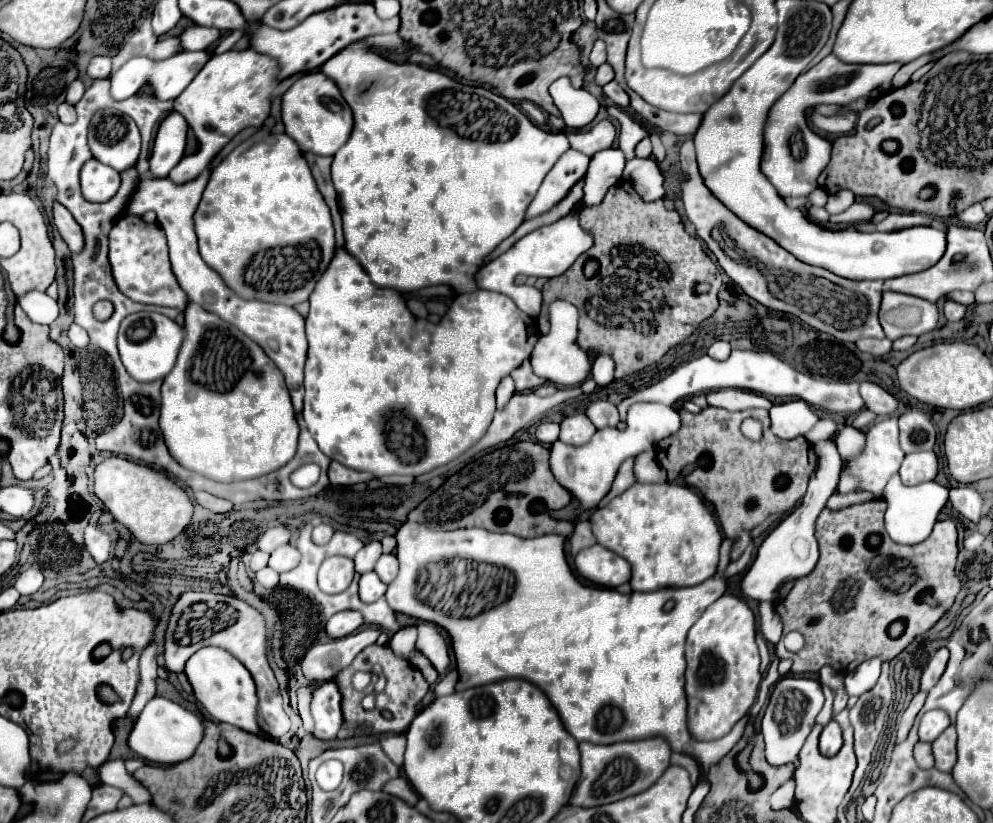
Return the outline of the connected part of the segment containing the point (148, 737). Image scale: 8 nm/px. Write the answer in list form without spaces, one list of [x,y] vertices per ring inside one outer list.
[[[152,698],[142,714],[138,716],[130,738],[128,746],[144,760],[156,762],[156,764],[178,764],[194,756],[198,744],[204,738],[204,718],[182,708],[180,704],[174,704],[166,698]]]

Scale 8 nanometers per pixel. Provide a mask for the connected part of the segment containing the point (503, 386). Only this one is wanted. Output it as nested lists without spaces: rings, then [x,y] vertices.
[[[506,376],[506,378],[500,382],[498,390],[496,390],[498,410],[500,410],[500,408],[504,408],[504,406],[508,404],[508,400],[514,396],[514,392],[516,392],[516,388],[514,388],[514,384],[512,384],[512,378],[510,378],[510,376]]]

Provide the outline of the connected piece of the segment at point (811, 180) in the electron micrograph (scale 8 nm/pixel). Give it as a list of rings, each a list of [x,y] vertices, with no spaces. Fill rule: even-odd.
[[[828,54],[816,66],[802,72],[794,80],[794,84],[788,88],[788,92],[784,92],[778,98],[778,102],[772,106],[768,122],[766,122],[764,152],[762,152],[760,170],[770,180],[770,184],[778,190],[778,194],[782,196],[789,207],[793,209],[804,208],[806,203],[824,207],[828,199],[827,191],[816,184],[816,178],[830,162],[832,146],[828,140],[820,138],[808,128],[805,117],[806,110],[814,108],[816,104],[848,106],[848,104],[856,102],[858,98],[878,98],[884,92],[884,88],[886,88],[886,92],[892,90],[892,76],[898,72],[898,68],[900,68],[900,64],[882,64],[882,66],[878,66],[878,64],[866,64],[866,66],[844,64],[836,56]],[[796,132],[800,132],[802,140],[804,140],[804,158],[802,160],[794,160],[790,154],[790,146],[788,146],[790,136]]]

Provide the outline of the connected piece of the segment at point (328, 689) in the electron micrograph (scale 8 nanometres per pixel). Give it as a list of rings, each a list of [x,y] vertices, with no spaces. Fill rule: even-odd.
[[[334,680],[324,682],[312,700],[312,716],[316,722],[314,736],[320,740],[334,740],[336,732],[342,724],[342,710],[340,710],[340,690]]]

